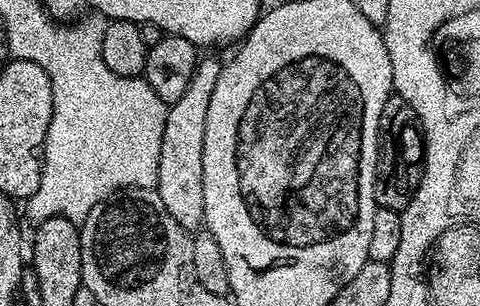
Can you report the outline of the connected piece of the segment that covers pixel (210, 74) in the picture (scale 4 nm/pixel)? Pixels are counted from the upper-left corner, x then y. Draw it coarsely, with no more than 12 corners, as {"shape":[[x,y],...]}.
{"shape":[[198,58],[168,104],[156,191],[202,230],[203,133],[222,60]]}

